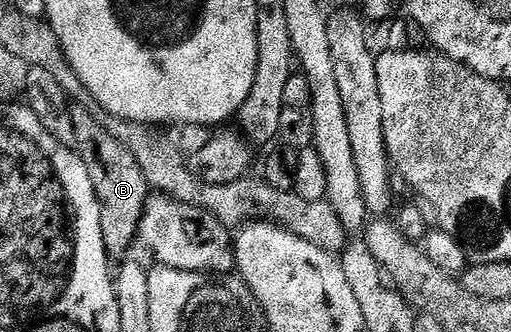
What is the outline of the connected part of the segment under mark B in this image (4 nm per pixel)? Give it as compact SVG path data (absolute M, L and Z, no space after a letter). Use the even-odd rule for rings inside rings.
M78 104L71 106L74 123L74 146L80 154L82 163L86 163L86 171L90 171L90 179L94 183L96 198L100 204L100 222L102 223L102 239L108 252L109 258L124 259L129 256L128 248L137 244L140 231L140 220L143 215L143 208L150 194L146 175L142 175L142 167L138 167L138 159L126 151L86 107Z

